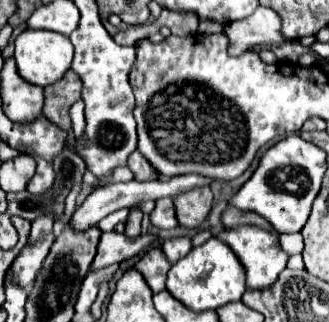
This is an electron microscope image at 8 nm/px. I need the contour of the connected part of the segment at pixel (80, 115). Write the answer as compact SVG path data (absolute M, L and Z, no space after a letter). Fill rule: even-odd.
M80 99L73 104L69 111L75 137L80 137L84 134L86 125L84 107L84 102Z

